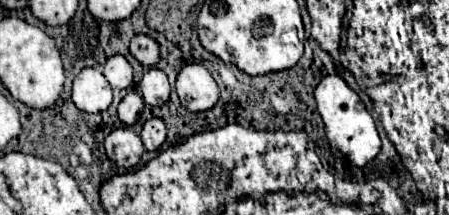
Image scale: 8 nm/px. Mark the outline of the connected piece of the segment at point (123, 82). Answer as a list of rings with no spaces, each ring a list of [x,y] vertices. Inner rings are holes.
[[[123,55],[109,57],[107,63],[103,65],[103,75],[107,77],[109,85],[115,89],[127,89],[131,85],[131,79],[133,79],[131,65],[127,63],[127,59]]]

